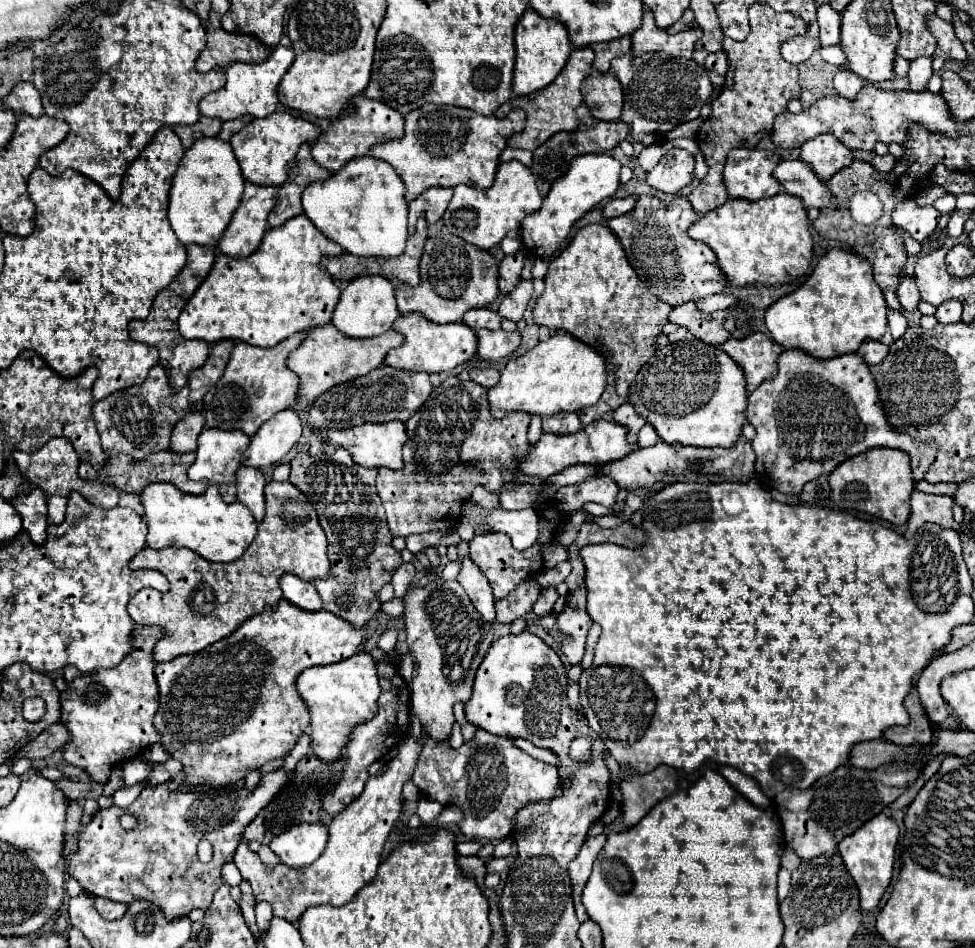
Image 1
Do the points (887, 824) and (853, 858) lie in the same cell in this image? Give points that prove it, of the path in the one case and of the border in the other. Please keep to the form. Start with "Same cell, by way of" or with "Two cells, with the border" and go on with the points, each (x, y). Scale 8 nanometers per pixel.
Same cell, by way of (870, 856)

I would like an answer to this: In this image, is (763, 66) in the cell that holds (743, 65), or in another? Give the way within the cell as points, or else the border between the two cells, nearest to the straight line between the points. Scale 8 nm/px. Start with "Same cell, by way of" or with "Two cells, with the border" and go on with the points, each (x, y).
Same cell, by way of (753, 63)

